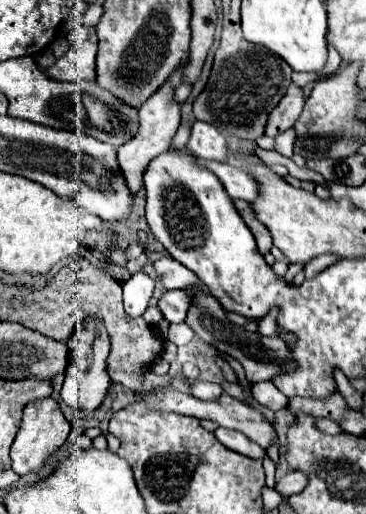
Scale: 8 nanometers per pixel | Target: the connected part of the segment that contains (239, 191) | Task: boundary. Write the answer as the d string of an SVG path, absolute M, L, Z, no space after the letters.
M199 159L199 163L219 177L229 197L243 199L247 203L253 203L259 197L259 181L251 173L227 163L207 163L207 159Z

